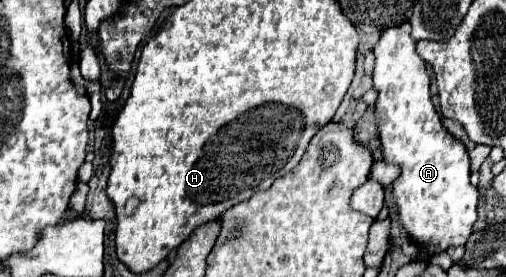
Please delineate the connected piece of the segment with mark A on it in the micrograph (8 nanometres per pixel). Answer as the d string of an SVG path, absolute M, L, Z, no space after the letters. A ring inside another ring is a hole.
M410 24L384 30L374 48L374 56L374 90L378 90L374 118L380 134L382 162L400 166L400 176L392 182L398 222L426 256L462 246L478 220L480 192L470 184L470 158L464 144L440 124L430 96L426 62L416 54Z

